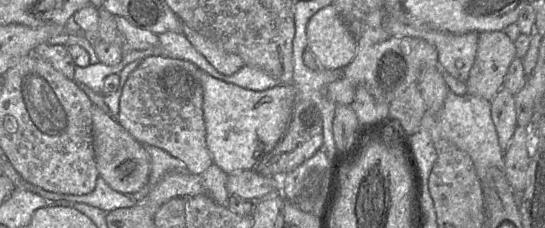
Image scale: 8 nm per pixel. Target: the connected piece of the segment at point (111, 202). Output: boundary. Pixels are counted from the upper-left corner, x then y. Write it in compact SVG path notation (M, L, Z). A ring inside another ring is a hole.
M100 176L97 178L94 189L87 194L71 195L47 192L47 200L65 200L70 203L84 203L97 207L105 212L119 208L129 208L138 201L112 189Z

